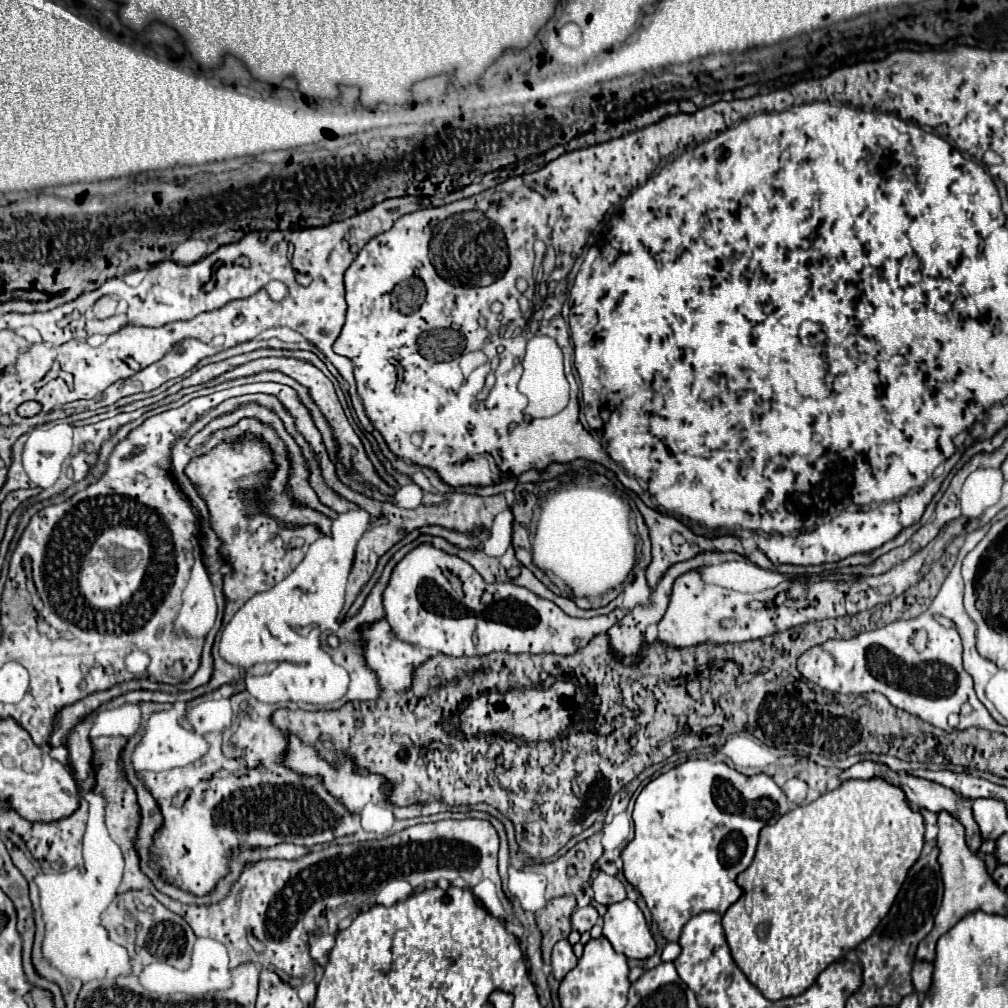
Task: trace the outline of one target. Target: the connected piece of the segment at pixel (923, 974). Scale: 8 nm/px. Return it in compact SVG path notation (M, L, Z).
M915 962L911 978L913 978L915 990L927 994L931 988L931 982L933 982L933 966L929 962Z

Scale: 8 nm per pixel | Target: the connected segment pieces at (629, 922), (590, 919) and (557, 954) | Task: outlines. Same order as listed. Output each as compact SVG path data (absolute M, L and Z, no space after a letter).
M627 898L611 904L603 920L603 936L613 944L615 952L635 960L645 960L655 954L655 940L647 928L647 920L633 900Z
M587 906L587 908L577 908L571 916L571 922L573 922L573 928L579 930L581 934L583 932L589 932L599 920L599 914L593 906Z
M559 940L553 948L551 956L551 966L553 966L553 976L561 982L567 972L571 972L577 966L577 956L573 954L573 946L567 940Z

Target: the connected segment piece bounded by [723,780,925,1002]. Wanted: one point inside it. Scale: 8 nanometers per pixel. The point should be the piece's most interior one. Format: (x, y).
(838, 862)

